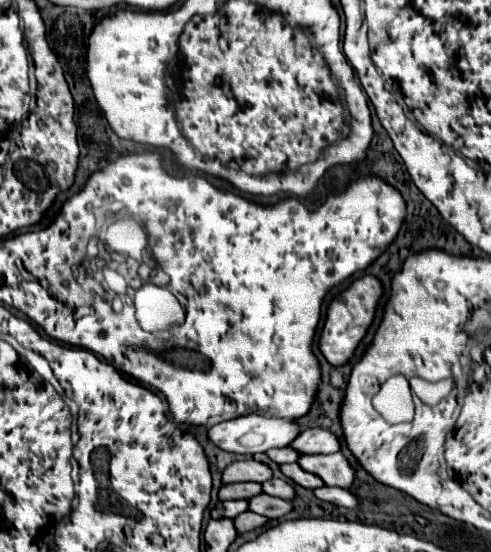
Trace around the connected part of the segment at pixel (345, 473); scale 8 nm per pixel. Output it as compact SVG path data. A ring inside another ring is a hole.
M341 452L335 454L301 454L297 464L315 476L323 480L325 486L339 486L339 488L349 488L355 472L345 460Z

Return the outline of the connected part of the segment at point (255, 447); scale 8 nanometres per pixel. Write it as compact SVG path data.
M245 414L237 416L233 420L219 422L207 430L209 440L219 446L225 452L235 452L235 454L257 454L257 452L267 452L271 448L283 448L287 446L295 436L299 434L299 426L293 420L283 420L283 418L267 418L263 414Z

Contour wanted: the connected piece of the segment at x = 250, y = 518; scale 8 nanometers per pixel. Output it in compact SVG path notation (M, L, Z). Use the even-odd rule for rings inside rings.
M243 512L235 518L235 530L237 530L237 534L243 534L243 532L249 532L249 530L263 526L265 522L267 520L263 520L263 516L255 516L253 512Z

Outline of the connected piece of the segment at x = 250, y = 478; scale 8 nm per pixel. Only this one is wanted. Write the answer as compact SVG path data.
M245 460L245 462L233 462L223 470L223 484L231 482L259 482L263 484L265 480L271 478L269 466L255 462L255 460Z

